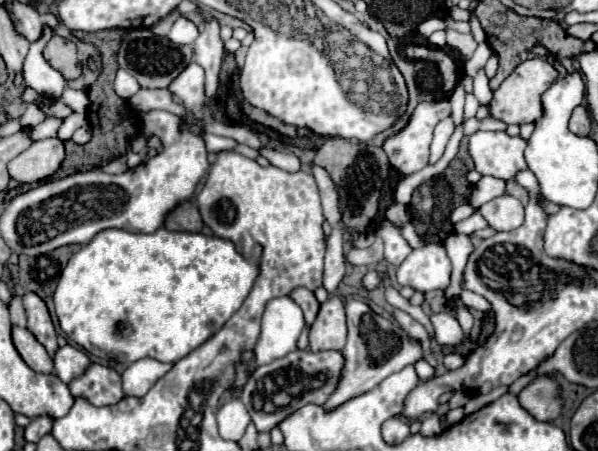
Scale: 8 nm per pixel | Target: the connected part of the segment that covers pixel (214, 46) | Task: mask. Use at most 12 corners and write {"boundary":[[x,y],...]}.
{"boundary":[[208,22],[192,46],[206,70],[206,104],[218,90],[224,54],[216,22]]}

